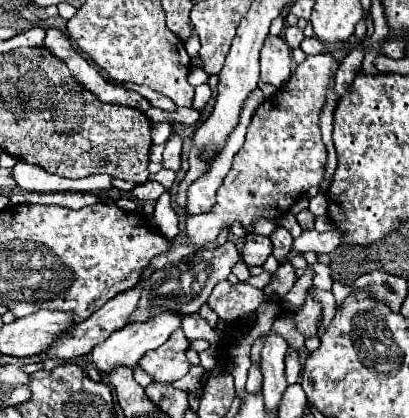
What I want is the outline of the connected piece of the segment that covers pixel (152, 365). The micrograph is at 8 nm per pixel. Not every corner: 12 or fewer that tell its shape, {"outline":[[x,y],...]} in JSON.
{"outline":[[176,329],[138,365],[154,381],[172,383],[190,369],[190,341]]}

